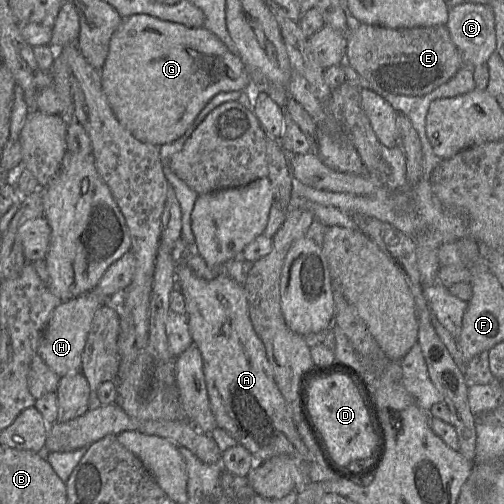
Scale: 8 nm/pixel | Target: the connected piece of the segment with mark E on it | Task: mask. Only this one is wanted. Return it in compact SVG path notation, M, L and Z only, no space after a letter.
M360 23L347 34L345 63L373 88L405 96L425 95L449 81L464 67L445 25L390 29Z

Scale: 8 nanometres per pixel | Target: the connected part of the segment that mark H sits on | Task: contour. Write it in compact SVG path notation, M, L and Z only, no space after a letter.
M94 288L76 298L61 302L51 313L40 340L37 355L60 378L80 371L82 353L92 319L104 304L106 299Z

